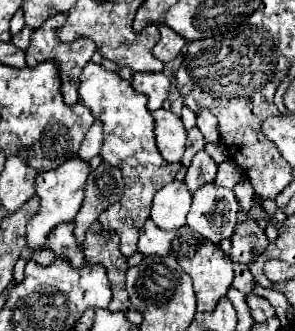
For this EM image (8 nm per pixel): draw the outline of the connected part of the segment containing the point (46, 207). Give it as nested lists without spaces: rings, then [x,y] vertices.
[[[72,156],[70,160],[60,164],[56,170],[48,170],[48,172],[38,174],[36,196],[40,196],[40,210],[38,210],[38,216],[34,216],[34,220],[30,220],[30,224],[26,228],[28,230],[28,246],[42,248],[48,232],[56,224],[74,220],[74,216],[78,214],[80,204],[84,200],[84,188],[86,188],[88,174],[90,174],[90,162],[80,160],[78,156]]]

